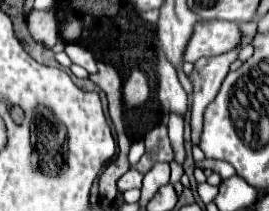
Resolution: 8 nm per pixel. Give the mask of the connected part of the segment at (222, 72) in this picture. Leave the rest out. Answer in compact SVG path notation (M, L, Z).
M233 49L233 53L225 53L221 57L201 59L195 63L195 69L191 73L191 81L195 85L193 103L191 103L191 139L193 139L193 145L199 145L201 131L203 131L203 113L205 113L209 101L213 101L213 97L217 97L221 81L229 73L229 65L235 59L237 59L237 51Z

